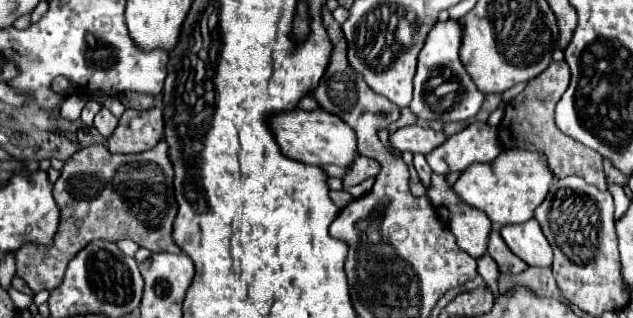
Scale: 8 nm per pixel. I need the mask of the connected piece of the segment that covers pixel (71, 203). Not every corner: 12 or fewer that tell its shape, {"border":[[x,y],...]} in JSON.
{"border":[[78,150],[54,184],[52,246],[24,244],[16,274],[58,288],[92,240],[172,240],[174,168],[140,154]]}

